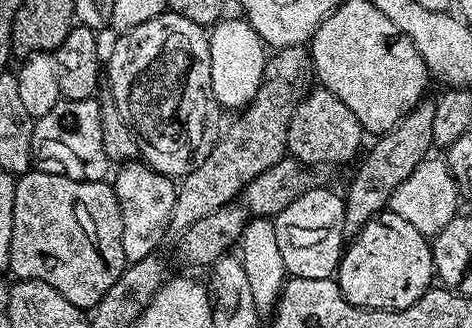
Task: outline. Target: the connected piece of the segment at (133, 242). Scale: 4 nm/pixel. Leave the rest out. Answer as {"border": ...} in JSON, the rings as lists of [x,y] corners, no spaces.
{"border":[[[141,160],[124,163],[118,170],[121,171],[117,179],[112,179],[111,185],[123,216],[123,256],[126,263],[132,264],[154,257],[158,253],[157,245],[167,238],[171,208],[175,208],[177,199],[177,186],[174,179]]]}

